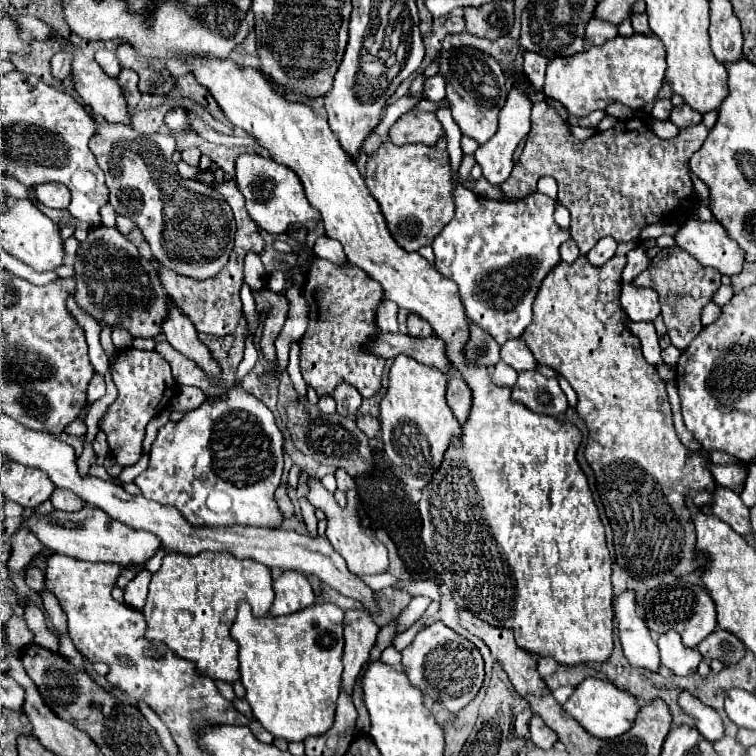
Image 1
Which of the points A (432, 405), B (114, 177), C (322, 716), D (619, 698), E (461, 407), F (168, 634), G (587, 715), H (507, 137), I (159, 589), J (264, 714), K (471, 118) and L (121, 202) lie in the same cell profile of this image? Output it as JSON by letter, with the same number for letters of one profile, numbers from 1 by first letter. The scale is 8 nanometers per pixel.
{"A":1,"B":2,"C":3,"D":4,"E":5,"F":6,"G":4,"H":7,"I":6,"J":3,"K":8,"L":2}

